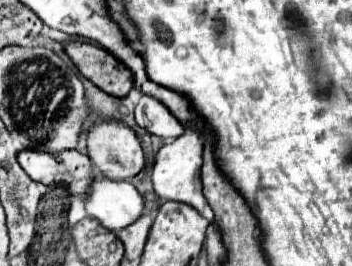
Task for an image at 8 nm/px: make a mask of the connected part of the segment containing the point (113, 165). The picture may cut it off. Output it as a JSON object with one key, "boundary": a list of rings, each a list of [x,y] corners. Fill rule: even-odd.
{"boundary":[[[100,120],[88,130],[88,156],[96,168],[112,180],[128,180],[144,168],[144,152],[136,132],[122,120]]]}

